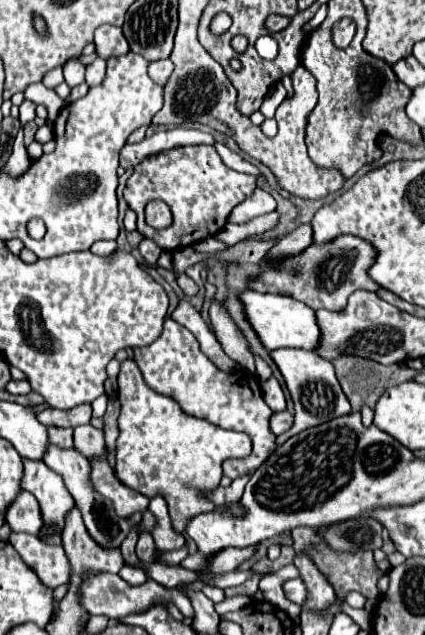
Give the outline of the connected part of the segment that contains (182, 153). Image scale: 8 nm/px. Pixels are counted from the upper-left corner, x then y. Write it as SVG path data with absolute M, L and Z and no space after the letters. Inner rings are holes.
M181 146L145 158L127 180L125 200L137 214L137 230L143 238L153 240L163 250L177 250L223 230L231 210L253 194L256 183L255 176L227 168L213 146ZM151 200L163 200L171 208L171 226L155 230L145 222L143 210Z

